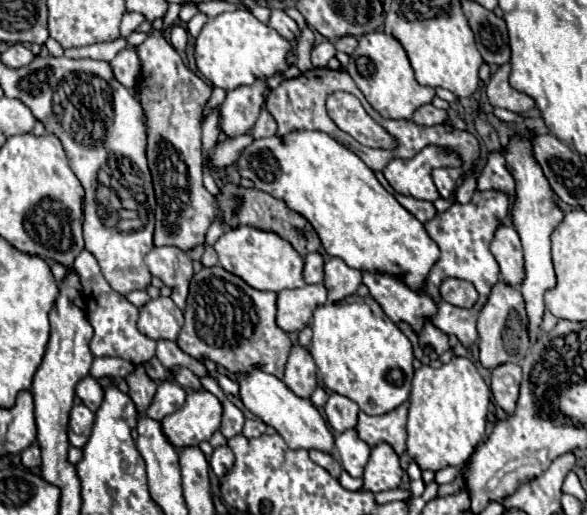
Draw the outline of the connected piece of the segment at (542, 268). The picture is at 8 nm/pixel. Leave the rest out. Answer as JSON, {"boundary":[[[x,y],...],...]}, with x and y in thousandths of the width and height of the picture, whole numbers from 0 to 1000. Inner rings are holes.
{"boundary":[[[876,270],[869,274],[865,289],[859,293],[862,320],[872,332],[879,348],[879,394],[872,402],[872,425],[879,437],[879,449],[886,456],[889,480],[893,480],[893,503],[896,503],[896,542],[886,553],[896,600],[899,600],[899,619],[903,619],[903,658],[910,662],[910,647],[920,635],[923,608],[927,608],[927,565],[944,557],[947,534],[940,522],[940,503],[937,503],[937,452],[944,441],[957,429],[961,410],[951,406],[940,390],[940,363],[934,348],[927,344],[923,328],[906,305],[906,282],[903,270]]]}

